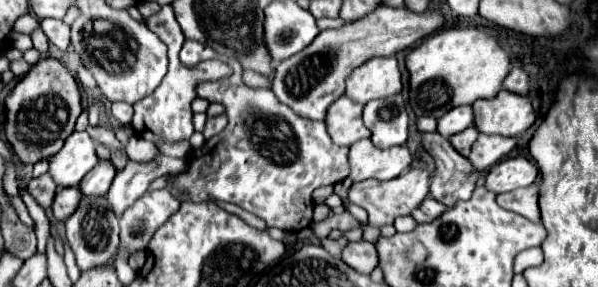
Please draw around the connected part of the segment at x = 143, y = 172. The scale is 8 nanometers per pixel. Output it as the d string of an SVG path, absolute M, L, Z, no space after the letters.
M157 155L149 163L137 163L137 161L127 159L127 165L115 175L111 183L111 191L107 191L107 199L113 205L117 217L121 217L123 211L129 205L133 205L133 201L149 189L151 181L167 173L177 175L185 169L187 169L185 159L175 159L175 157L165 157L165 155Z

